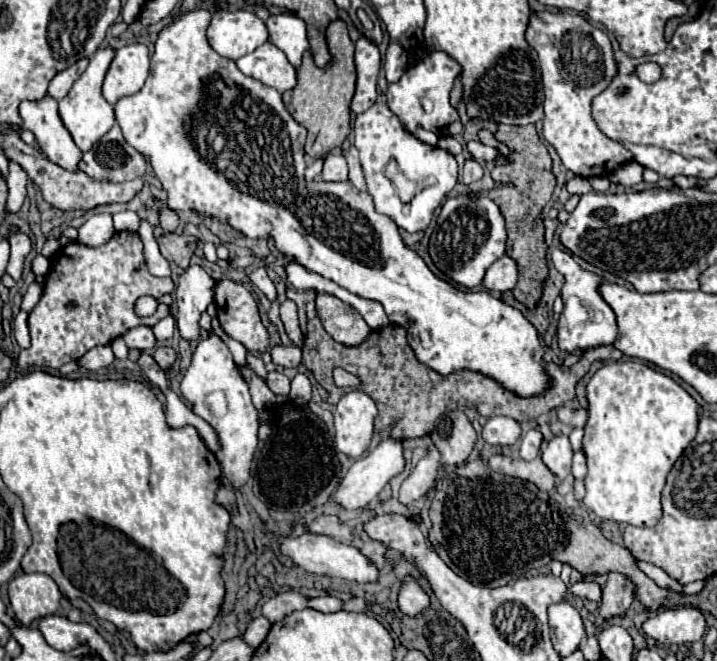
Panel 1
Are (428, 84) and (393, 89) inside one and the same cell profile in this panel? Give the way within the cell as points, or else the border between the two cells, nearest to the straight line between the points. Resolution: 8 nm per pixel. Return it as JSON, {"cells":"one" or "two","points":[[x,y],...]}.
{"cells":"one","points":[[397,92]]}

